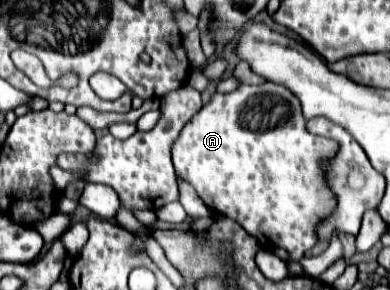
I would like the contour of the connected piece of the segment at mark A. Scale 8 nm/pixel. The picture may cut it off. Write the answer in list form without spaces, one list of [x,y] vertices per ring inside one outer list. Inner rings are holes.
[[[268,81],[268,83],[256,85],[256,87],[252,87],[252,85],[242,85],[242,87],[238,87],[236,91],[226,93],[226,95],[224,95],[224,93],[214,93],[212,99],[210,99],[210,103],[204,105],[204,107],[190,119],[190,123],[184,127],[184,131],[182,131],[180,137],[176,139],[174,149],[172,149],[172,163],[174,163],[174,169],[176,169],[176,177],[182,179],[182,181],[186,181],[186,183],[190,183],[190,185],[196,189],[198,197],[200,197],[214,213],[220,213],[220,215],[226,215],[226,217],[238,221],[252,237],[258,239],[258,243],[260,243],[262,249],[272,251],[274,255],[278,255],[278,257],[284,259],[284,261],[300,261],[300,259],[304,257],[304,253],[306,253],[308,249],[312,249],[312,247],[318,243],[316,231],[314,231],[316,219],[320,219],[322,215],[326,215],[326,213],[332,211],[332,207],[334,207],[334,195],[332,195],[332,191],[328,191],[328,185],[326,185],[324,175],[322,175],[322,169],[320,169],[320,161],[322,161],[322,159],[328,159],[328,157],[332,157],[332,155],[336,155],[336,143],[330,141],[330,139],[312,135],[312,133],[306,129],[306,117],[302,115],[298,97],[296,97],[290,89],[286,89],[286,87],[278,85],[278,83],[270,83],[270,81]]]

